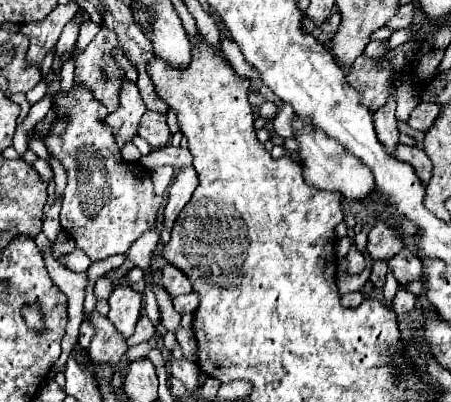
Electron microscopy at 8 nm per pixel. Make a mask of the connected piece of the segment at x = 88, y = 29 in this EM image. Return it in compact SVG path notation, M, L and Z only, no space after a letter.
M87 22L87 24L83 24L83 26L81 26L81 32L79 32L77 48L83 48L81 44L89 44L89 42L95 38L95 34L97 34L99 30L101 30L101 26L95 24L95 22Z

